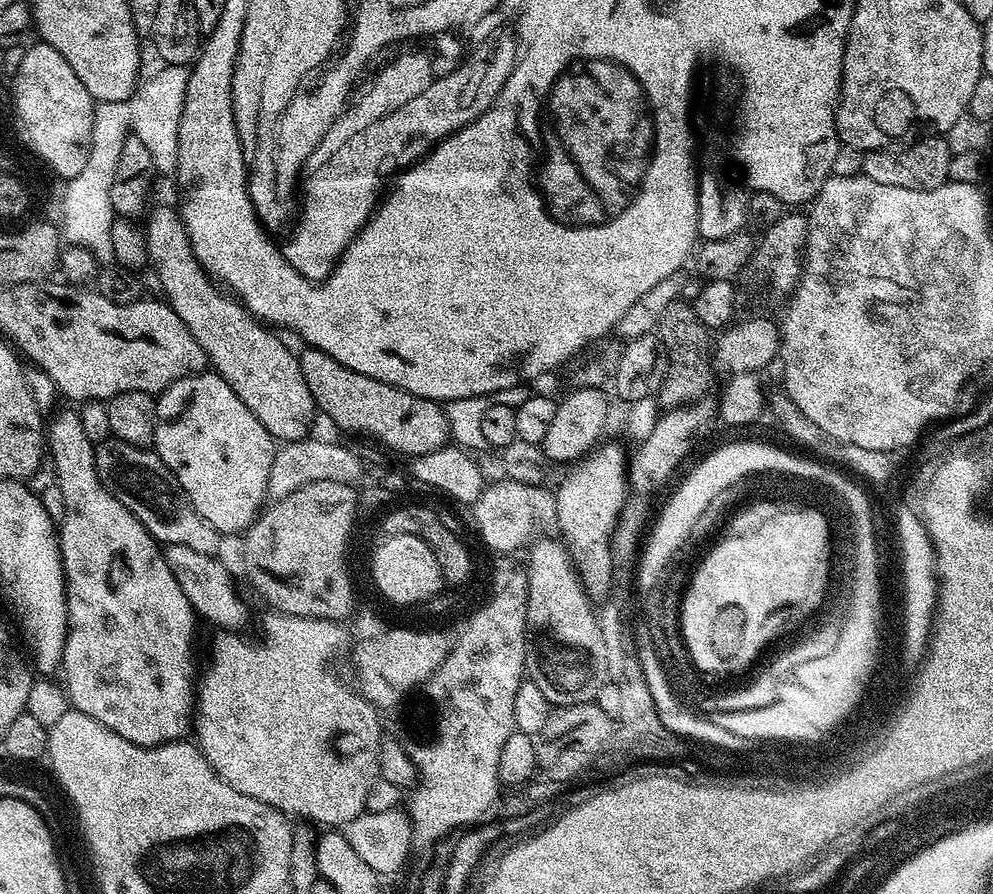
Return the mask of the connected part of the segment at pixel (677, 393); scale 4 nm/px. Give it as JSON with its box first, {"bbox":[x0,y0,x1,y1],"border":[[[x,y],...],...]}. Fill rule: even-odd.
{"bbox":[658,299,714,409],"border":[[[678,299],[666,306],[666,314],[662,314],[658,325],[658,335],[666,346],[668,355],[666,378],[662,378],[658,393],[661,409],[682,408],[693,400],[701,399],[707,393],[704,391],[712,380],[714,368],[710,363],[710,330],[702,326],[702,321],[698,314],[694,314],[691,303]]]}

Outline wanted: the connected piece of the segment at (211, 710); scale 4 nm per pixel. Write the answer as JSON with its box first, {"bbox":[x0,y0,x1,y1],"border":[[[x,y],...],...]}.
{"bbox":[194,611,380,826],"border":[[[265,611],[264,621],[260,624],[260,640],[247,640],[240,632],[217,631],[212,640],[212,649],[208,652],[208,665],[203,665],[196,685],[196,707],[194,709],[194,743],[200,753],[210,762],[210,766],[234,790],[242,794],[250,794],[250,798],[258,798],[258,802],[266,802],[266,806],[277,808],[289,818],[303,818],[320,826],[343,826],[352,819],[362,815],[366,806],[366,794],[370,786],[374,786],[380,774],[380,716],[375,704],[360,695],[351,683],[343,684],[338,673],[332,669],[332,660],[336,660],[344,651],[347,653],[348,632],[345,625],[338,620],[319,620],[318,618],[302,618],[287,616],[284,612]]]}

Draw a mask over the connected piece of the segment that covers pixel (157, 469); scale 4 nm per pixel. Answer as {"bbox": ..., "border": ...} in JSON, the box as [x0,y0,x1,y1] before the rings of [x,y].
{"bbox":[96,438,221,556],"border":[[[109,438],[105,444],[96,445],[96,473],[102,486],[106,486],[106,490],[110,490],[110,494],[114,494],[114,498],[118,498],[118,502],[122,502],[122,506],[126,506],[161,545],[187,546],[189,550],[198,550],[207,556],[219,553],[221,532],[194,510],[178,478],[174,478],[155,450]]]}

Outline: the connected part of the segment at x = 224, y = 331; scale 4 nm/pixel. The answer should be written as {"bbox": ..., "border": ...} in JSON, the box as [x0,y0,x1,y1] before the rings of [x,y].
{"bbox":[144,208,318,442],"border":[[[156,208],[147,213],[148,224],[144,228],[144,237],[148,243],[148,262],[151,271],[156,271],[156,280],[160,283],[163,299],[186,322],[186,330],[194,334],[198,346],[202,346],[204,359],[210,365],[211,371],[220,376],[242,398],[242,406],[266,426],[266,430],[277,442],[289,440],[302,440],[309,435],[312,423],[318,417],[318,409],[314,398],[310,394],[310,386],[306,386],[306,378],[302,378],[302,366],[299,355],[291,352],[273,331],[269,325],[259,321],[235,295],[229,294],[207,270],[198,262],[198,258],[192,253],[190,236],[186,234],[184,217],[179,211],[172,208]]]}

